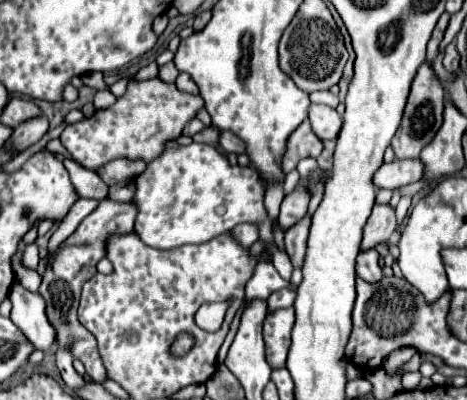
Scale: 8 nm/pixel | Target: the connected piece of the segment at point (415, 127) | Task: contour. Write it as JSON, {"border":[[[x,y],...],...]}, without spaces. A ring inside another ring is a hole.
{"border":[[[425,61],[419,67],[419,71],[411,83],[411,93],[409,93],[403,121],[391,141],[391,147],[399,159],[419,157],[419,153],[427,145],[427,141],[431,141],[435,137],[435,133],[439,131],[439,127],[443,123],[443,103],[445,103],[445,89],[433,71],[433,65],[429,61]]]}

